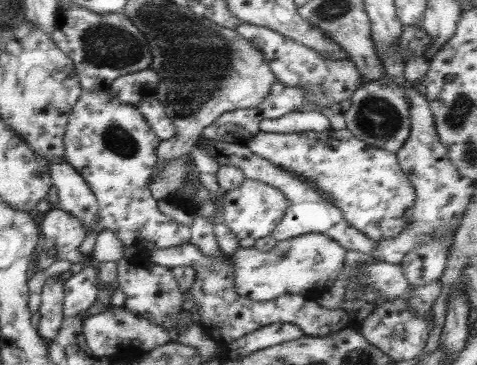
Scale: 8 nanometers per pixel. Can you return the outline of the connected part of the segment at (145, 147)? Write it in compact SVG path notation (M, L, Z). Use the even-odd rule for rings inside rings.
M110 89L83 91L70 110L70 117L64 136L64 157L67 162L85 179L98 202L98 217L105 229L113 231L117 239L127 247L148 249L171 248L189 244L189 226L173 221L157 208L148 187L152 172L157 164L157 147L162 140L151 130L145 117L136 106L121 102Z

